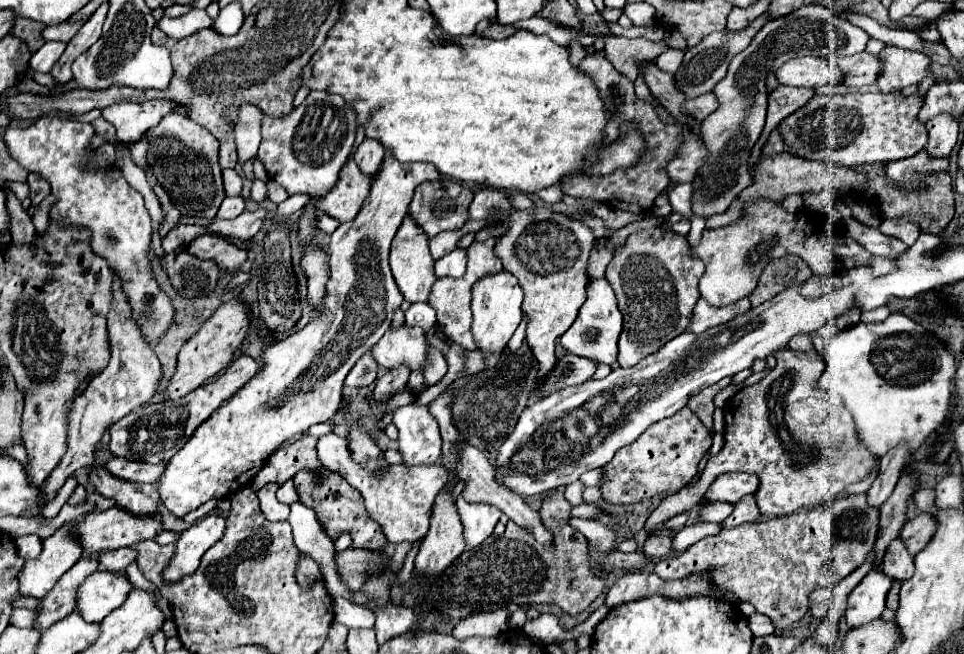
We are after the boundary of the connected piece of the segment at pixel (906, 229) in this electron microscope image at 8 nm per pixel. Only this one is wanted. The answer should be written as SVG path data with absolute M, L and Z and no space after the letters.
M883 219L881 227L879 227L885 235L893 235L897 239L901 239L907 247L913 245L913 241L917 241L919 237L919 227L909 223L907 219Z

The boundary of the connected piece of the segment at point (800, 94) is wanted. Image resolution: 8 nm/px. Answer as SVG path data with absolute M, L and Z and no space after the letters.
M779 85L771 95L769 95L769 109L767 109L767 123L761 133L761 139L757 147L753 147L749 163L755 164L761 154L762 146L767 141L771 131L781 123L781 119L789 117L793 111L801 109L801 105L809 103L809 99L815 95L815 89L809 87L783 87Z

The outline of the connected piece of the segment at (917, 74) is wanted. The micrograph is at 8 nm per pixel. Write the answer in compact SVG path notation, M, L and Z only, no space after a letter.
M887 45L877 57L881 59L881 79L877 79L881 93L919 83L927 75L931 63L931 59L919 51L909 51L893 45Z

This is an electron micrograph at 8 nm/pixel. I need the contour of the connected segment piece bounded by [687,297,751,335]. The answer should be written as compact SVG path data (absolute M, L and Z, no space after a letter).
M747 297L735 301L727 307L711 307L707 301L699 299L699 303L695 303L695 307L693 307L693 315L691 315L687 331L701 335L703 331L707 331L711 327L717 327L721 323L727 323L733 317L737 317L737 315L749 311L749 309L751 309L751 303L749 303Z

